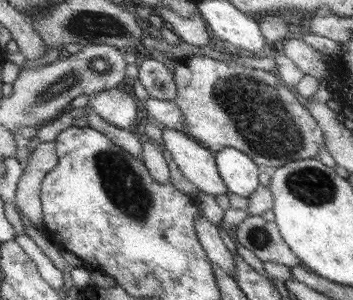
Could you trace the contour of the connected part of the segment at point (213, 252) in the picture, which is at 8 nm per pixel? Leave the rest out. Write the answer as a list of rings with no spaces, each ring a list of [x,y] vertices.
[[[201,211],[195,227],[197,228],[198,238],[204,247],[206,255],[212,260],[213,264],[230,277],[236,277],[237,266],[235,266],[235,259],[223,244],[217,226],[209,222]]]

